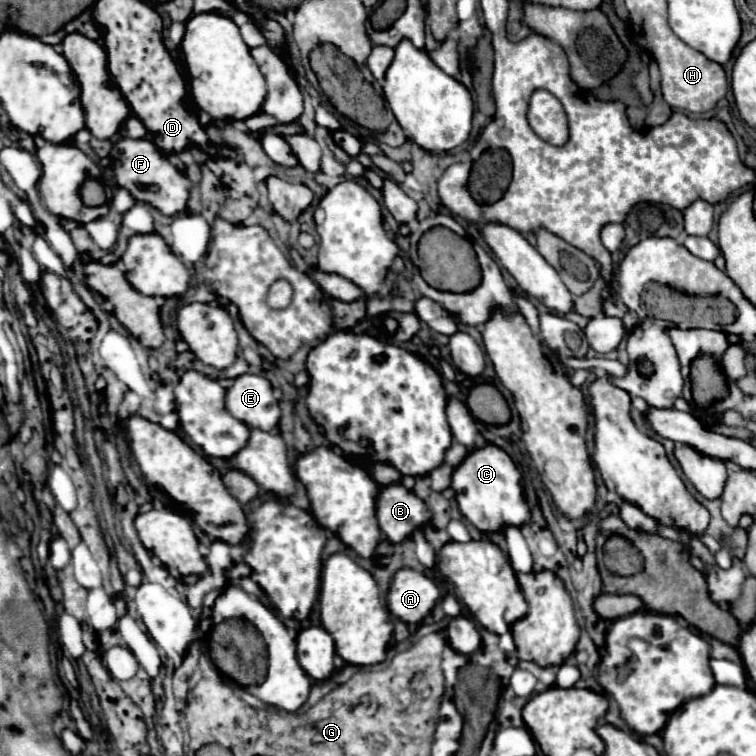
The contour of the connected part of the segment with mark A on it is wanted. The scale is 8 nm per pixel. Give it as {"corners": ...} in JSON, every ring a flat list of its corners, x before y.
{"corners":[[400,569,388,591,388,611,408,625,418,625,426,619,440,601,438,587,414,569]]}

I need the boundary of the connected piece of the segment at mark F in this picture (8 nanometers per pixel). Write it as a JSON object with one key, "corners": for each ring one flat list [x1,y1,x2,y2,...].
{"corners":[[120,139,112,151,110,151,110,161,112,161,112,173,114,181,124,187,136,201,148,203,156,207,162,215,176,215,186,209,188,201,188,191,190,191,190,181,188,177,178,171,166,155,162,155,156,145,148,139]]}

